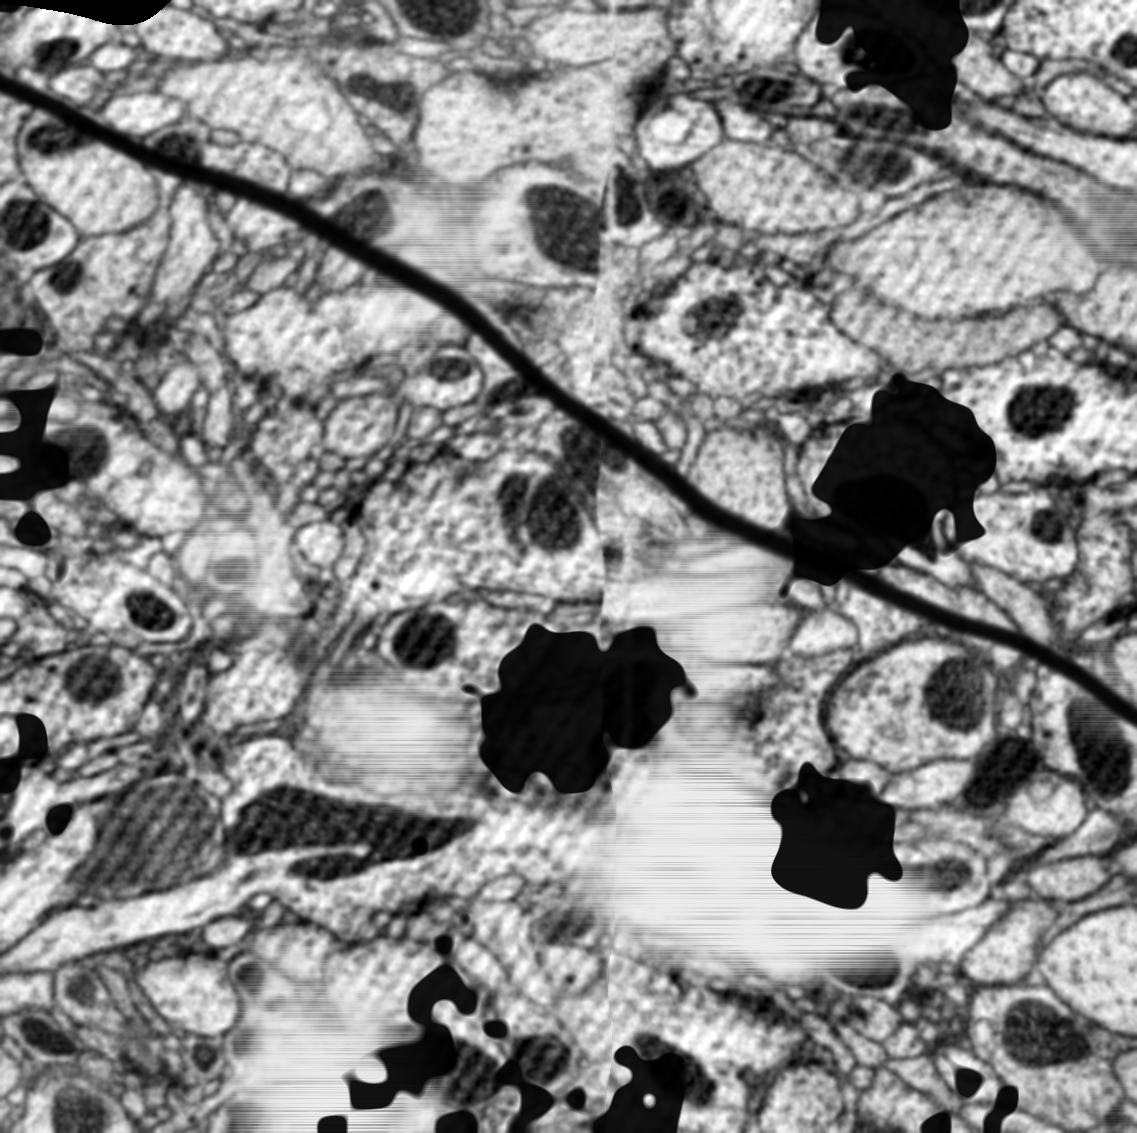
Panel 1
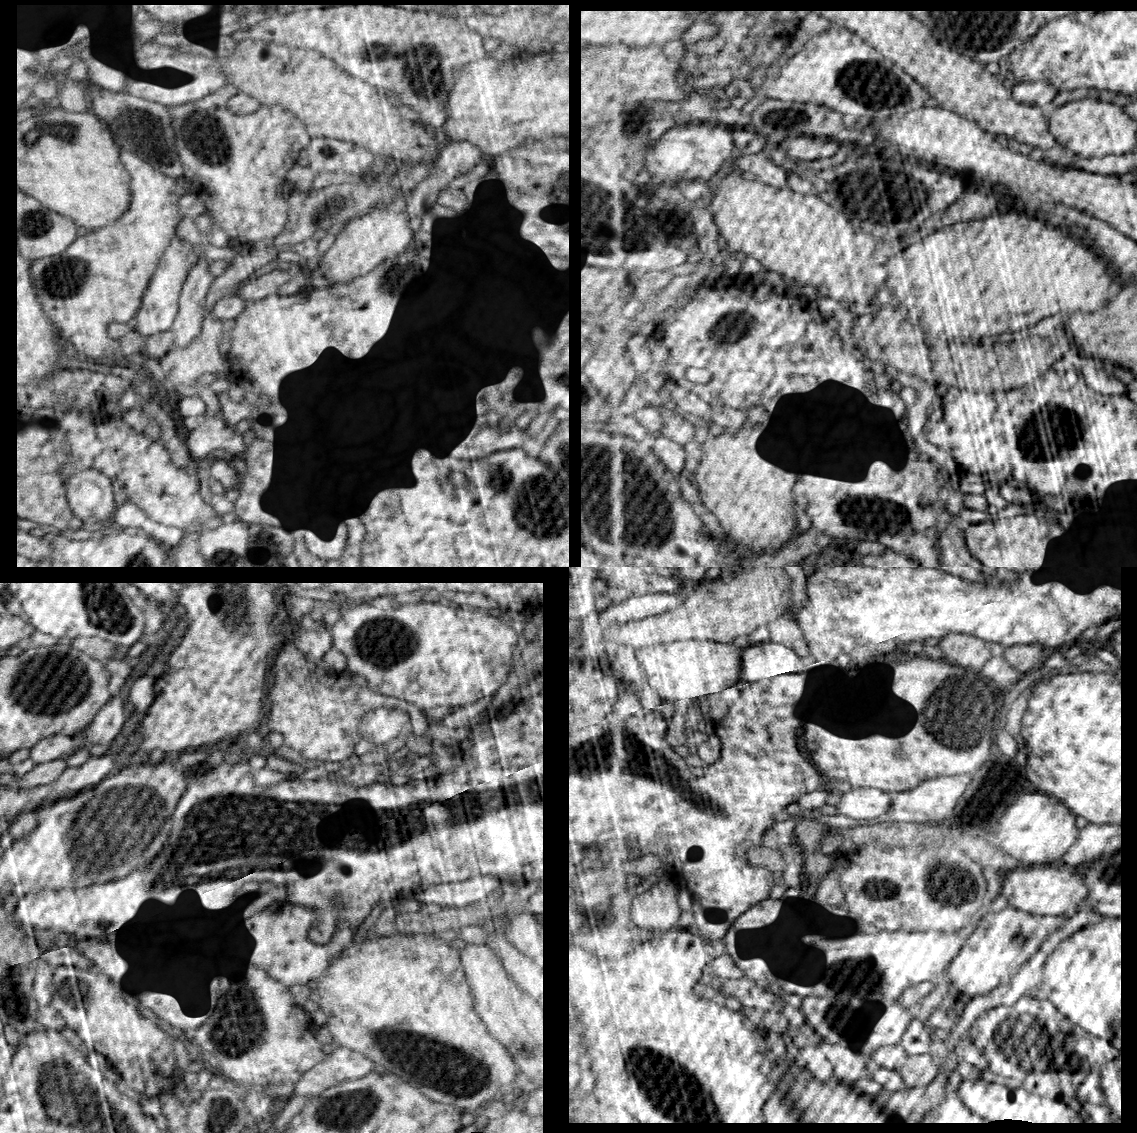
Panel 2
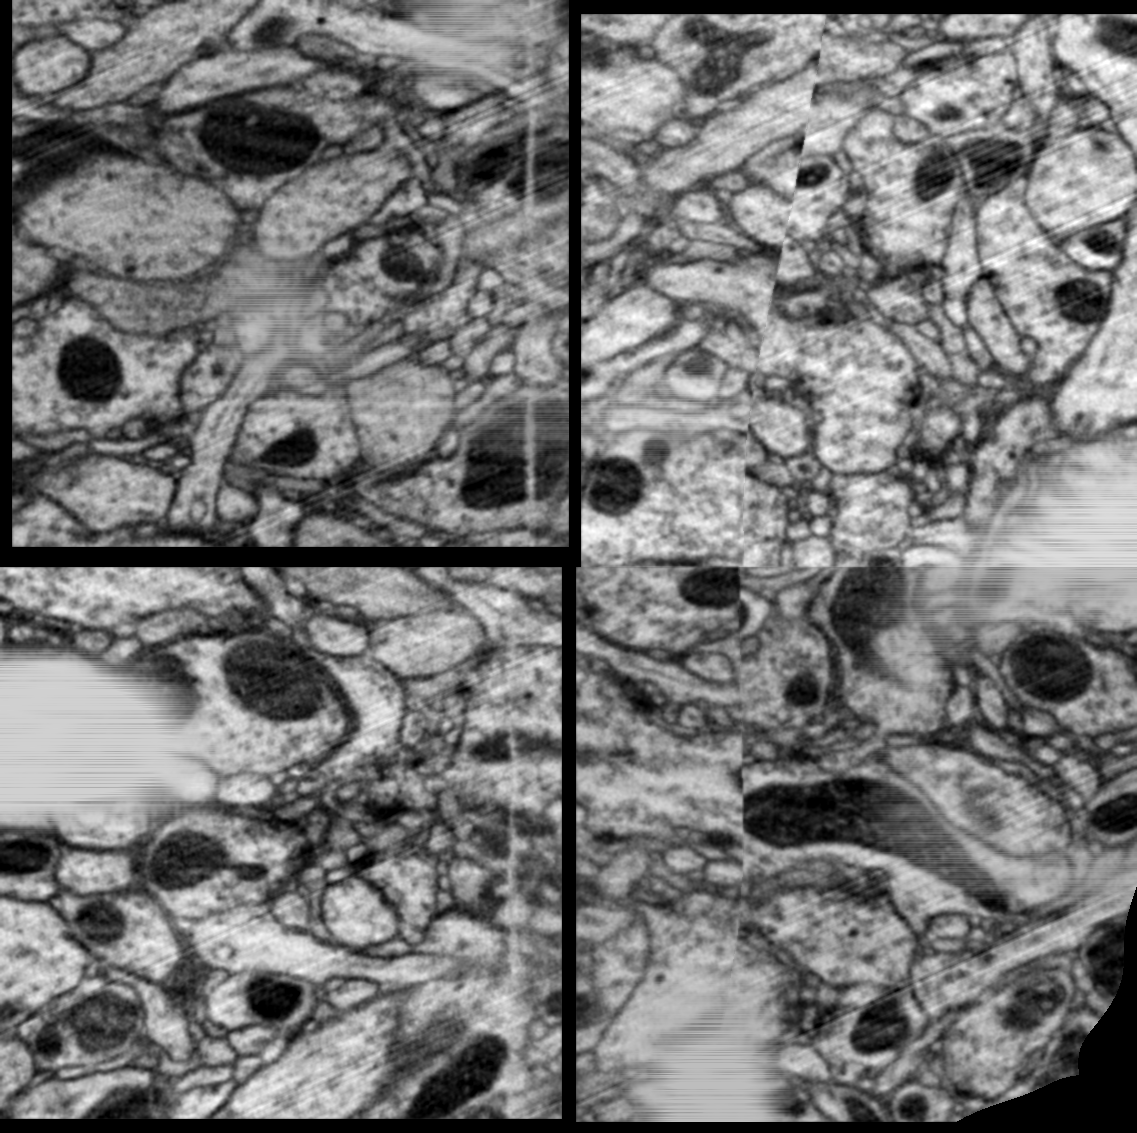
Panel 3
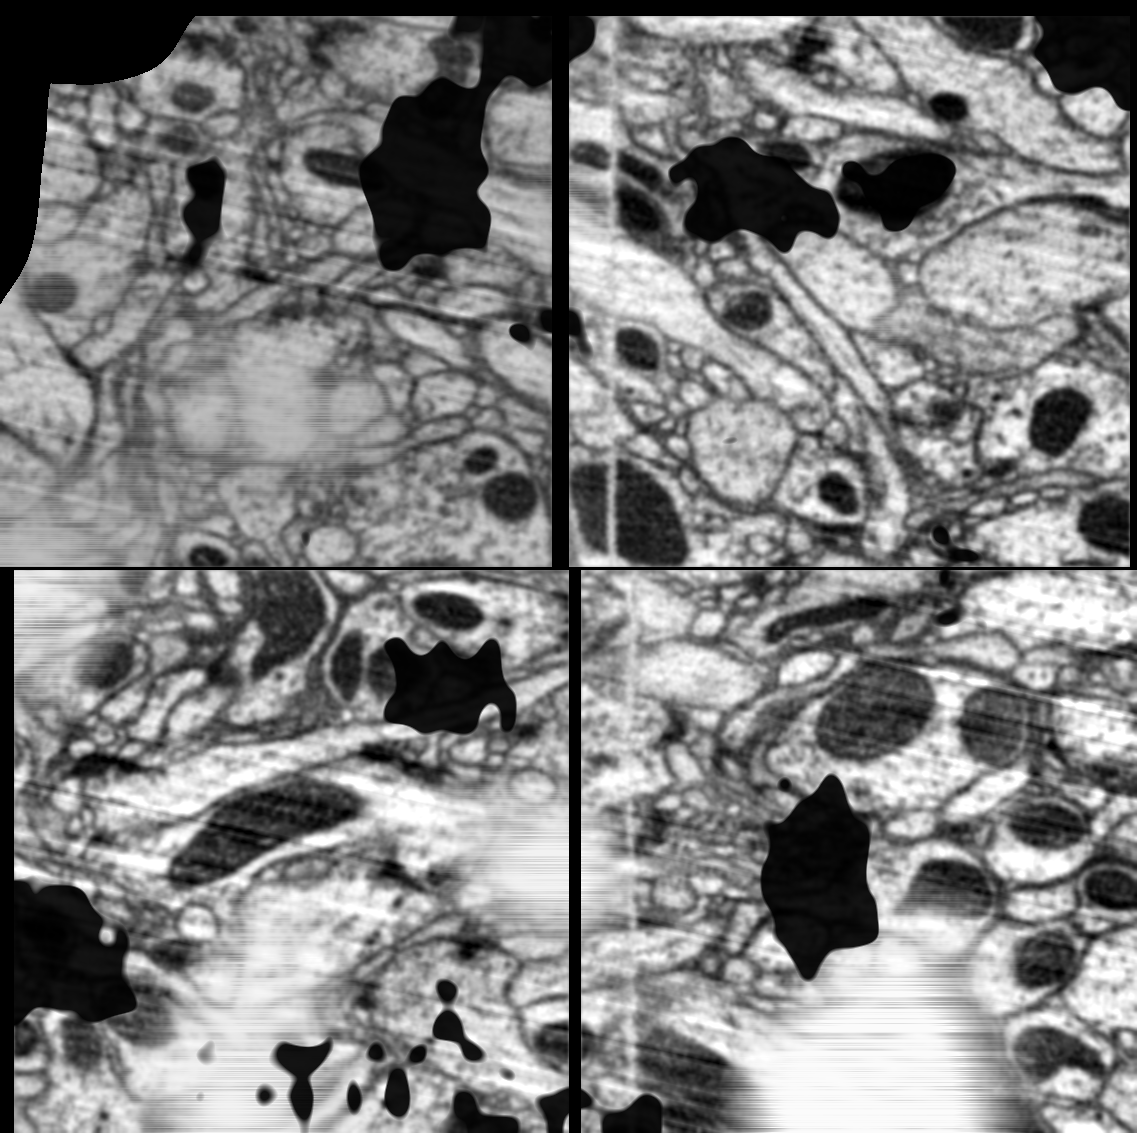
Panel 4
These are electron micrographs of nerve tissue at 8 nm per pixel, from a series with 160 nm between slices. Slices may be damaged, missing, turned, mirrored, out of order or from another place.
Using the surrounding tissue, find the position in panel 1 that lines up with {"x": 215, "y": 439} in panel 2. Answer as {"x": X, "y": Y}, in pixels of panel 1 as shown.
{"x": 217, "y": 443}

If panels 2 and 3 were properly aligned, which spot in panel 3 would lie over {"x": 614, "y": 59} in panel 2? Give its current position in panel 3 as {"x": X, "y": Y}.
{"x": 532, "y": 6}

